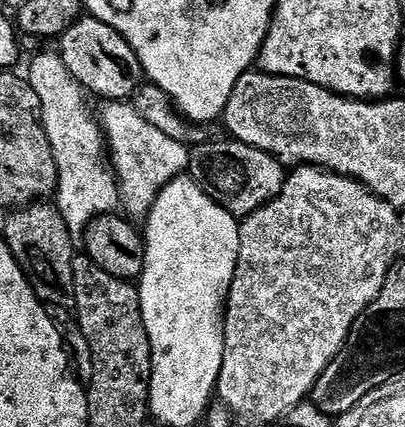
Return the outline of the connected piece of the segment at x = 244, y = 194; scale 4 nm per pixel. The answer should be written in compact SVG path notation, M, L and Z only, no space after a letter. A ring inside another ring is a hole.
M210 139L203 145L194 146L191 149L189 175L217 204L225 207L225 211L242 219L281 195L281 187L287 182L288 170L284 162L266 148L258 149L234 139L226 140Z

